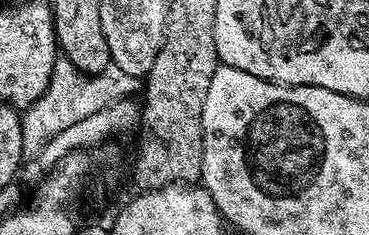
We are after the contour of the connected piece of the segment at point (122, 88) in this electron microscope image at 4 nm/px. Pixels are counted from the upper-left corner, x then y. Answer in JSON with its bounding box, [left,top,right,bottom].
[21,58,140,157]

